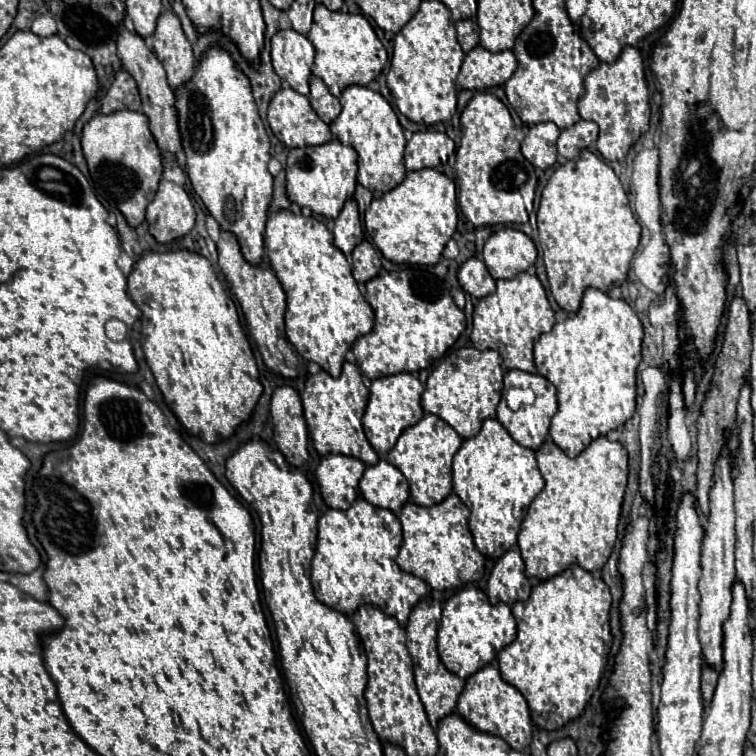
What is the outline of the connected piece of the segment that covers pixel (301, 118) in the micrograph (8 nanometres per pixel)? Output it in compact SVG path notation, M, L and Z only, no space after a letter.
M282 87L268 105L272 133L288 147L322 145L332 139L330 127L314 113L308 97Z

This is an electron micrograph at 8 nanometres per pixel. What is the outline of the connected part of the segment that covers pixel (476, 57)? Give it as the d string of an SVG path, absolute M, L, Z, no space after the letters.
M476 45L466 53L456 83L462 89L488 89L504 85L516 69L516 57L512 51L490 53L482 45Z

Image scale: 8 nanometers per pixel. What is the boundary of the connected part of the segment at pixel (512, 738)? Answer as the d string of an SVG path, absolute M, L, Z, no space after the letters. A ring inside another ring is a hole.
M494 663L484 665L482 669L478 669L474 675L470 675L466 679L464 691L458 697L456 711L470 725L474 725L480 731L502 737L516 751L524 751L532 741L532 721L530 721L528 703L526 703L524 695L516 687L512 687L510 683L506 683L500 677L500 671L498 671L498 667Z

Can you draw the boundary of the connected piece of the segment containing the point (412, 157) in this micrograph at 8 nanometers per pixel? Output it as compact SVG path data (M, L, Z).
M418 131L406 145L404 163L408 171L438 167L447 162L449 154L446 147L448 136L437 131Z

